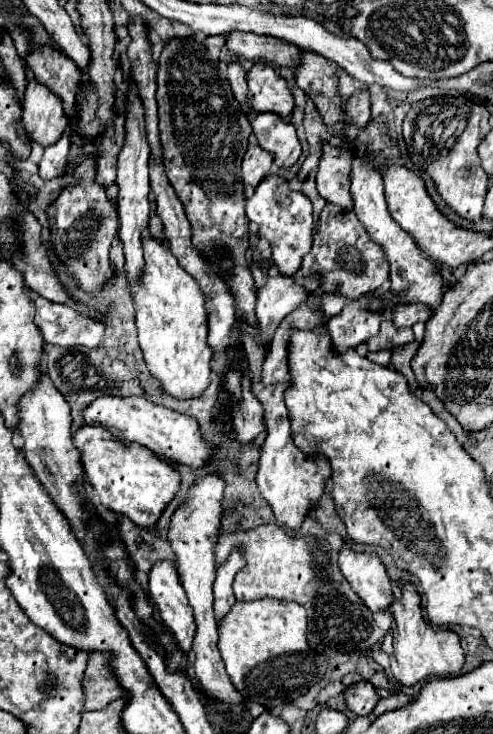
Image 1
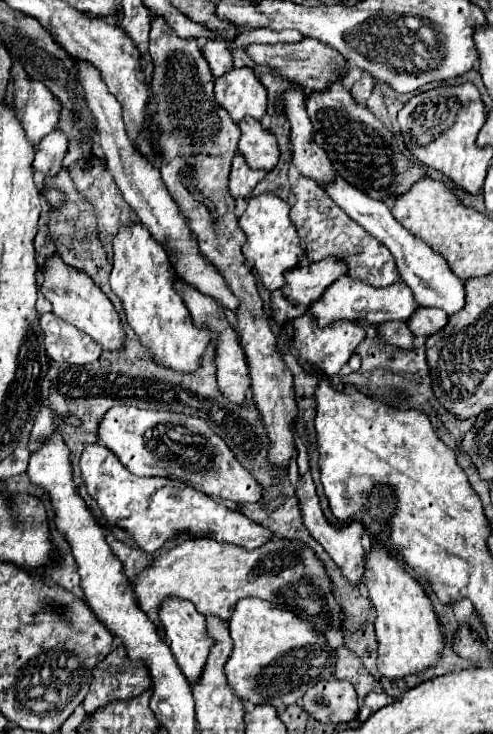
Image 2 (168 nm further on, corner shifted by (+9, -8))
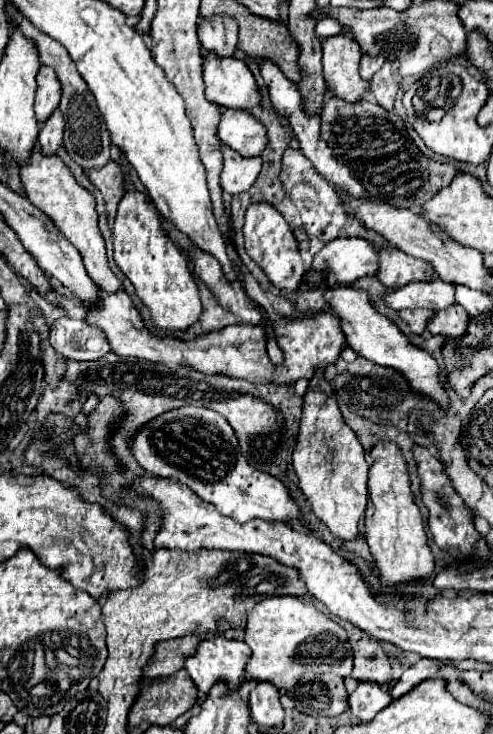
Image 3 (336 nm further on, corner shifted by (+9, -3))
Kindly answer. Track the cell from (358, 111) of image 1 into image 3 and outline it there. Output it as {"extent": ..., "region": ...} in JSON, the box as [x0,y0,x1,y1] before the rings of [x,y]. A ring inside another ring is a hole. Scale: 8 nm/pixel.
{"extent":[360,56,384,82],"region":[[[362,56],[362,60],[360,60],[360,76],[362,76],[366,82],[370,82],[372,76],[382,68],[382,64],[384,64],[384,58],[382,58],[382,56],[378,56],[378,58]]]}

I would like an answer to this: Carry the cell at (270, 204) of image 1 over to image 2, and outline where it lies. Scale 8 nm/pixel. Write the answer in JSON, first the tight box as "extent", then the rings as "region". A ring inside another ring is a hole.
{"extent":[240,193,304,291],"region":[[[262,193],[258,197],[252,197],[248,201],[246,211],[240,217],[240,227],[246,233],[246,243],[242,247],[244,257],[252,263],[264,287],[268,291],[276,291],[284,287],[286,285],[284,273],[298,267],[304,259],[300,237],[296,235],[296,229],[292,227],[290,221],[290,205],[272,193]]]}

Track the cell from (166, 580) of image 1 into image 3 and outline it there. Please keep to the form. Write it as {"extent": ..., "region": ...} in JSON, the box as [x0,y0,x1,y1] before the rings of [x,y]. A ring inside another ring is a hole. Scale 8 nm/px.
{"extent":[184,636,250,692],"region":[[[212,636],[200,640],[196,654],[184,658],[184,668],[194,680],[200,692],[208,692],[218,680],[228,682],[228,688],[236,690],[244,678],[244,666],[250,650],[240,640],[228,640],[224,636]]]}

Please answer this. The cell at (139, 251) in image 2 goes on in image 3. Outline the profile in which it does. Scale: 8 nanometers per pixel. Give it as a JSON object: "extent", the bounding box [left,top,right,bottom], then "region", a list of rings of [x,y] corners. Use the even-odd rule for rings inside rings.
{"extent":[114,190,204,332],"region":[[[130,190],[118,206],[114,224],[114,262],[132,282],[136,296],[148,308],[150,320],[160,332],[186,332],[200,320],[204,308],[188,262],[176,244],[160,230],[160,214],[150,208],[146,196],[136,190]]]}

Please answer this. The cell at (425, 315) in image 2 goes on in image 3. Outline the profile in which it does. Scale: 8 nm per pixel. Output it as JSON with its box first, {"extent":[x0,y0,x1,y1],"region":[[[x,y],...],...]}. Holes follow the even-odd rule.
{"extent":[428,304,468,336],"region":[[[452,304],[444,310],[434,312],[434,316],[428,320],[428,330],[432,334],[444,334],[444,336],[460,336],[466,332],[466,324],[468,324],[468,312],[458,306]]]}

